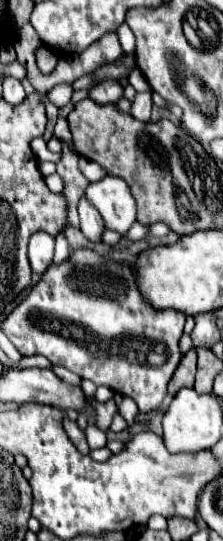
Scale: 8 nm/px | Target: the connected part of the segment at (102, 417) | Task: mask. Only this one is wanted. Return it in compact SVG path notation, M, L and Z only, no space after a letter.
M87 397L89 404L93 407L96 416L96 426L102 430L108 430L113 419L112 412L117 412L118 409L113 399L105 403L96 401L93 397Z

